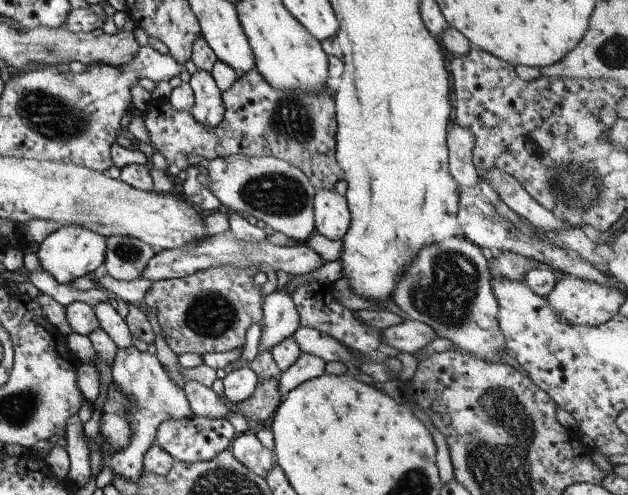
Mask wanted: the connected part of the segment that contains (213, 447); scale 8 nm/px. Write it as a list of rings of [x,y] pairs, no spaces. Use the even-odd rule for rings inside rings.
[[[190,417],[168,419],[157,426],[155,443],[169,452],[176,461],[195,463],[212,460],[222,451],[230,448],[236,431],[228,419],[207,419]]]

